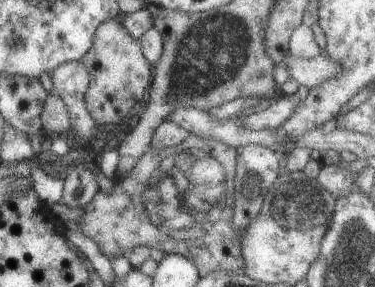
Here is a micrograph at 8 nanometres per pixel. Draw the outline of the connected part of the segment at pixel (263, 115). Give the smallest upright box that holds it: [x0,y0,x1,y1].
[240,98,300,131]

